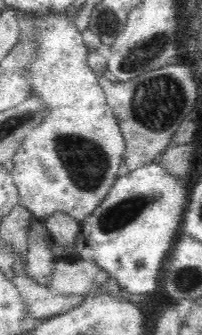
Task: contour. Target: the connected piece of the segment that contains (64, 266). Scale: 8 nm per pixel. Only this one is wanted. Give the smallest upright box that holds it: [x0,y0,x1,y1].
[47,258,109,295]

